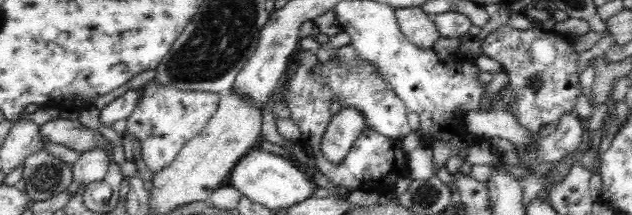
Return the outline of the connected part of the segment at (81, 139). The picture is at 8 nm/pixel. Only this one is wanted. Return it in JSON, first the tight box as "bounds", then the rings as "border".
{"bounds":[38,118,111,153],"border":[[[56,118],[47,121],[38,129],[41,140],[63,145],[77,153],[89,151],[93,147],[106,147],[107,153],[111,151],[108,142],[100,133],[83,127],[78,120]]]}

